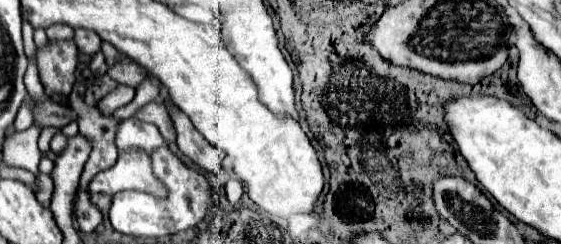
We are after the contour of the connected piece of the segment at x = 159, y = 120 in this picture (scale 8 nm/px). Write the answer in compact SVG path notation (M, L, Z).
M156 101L148 103L146 107L142 107L142 109L136 113L136 117L138 117L140 121L144 121L144 123L156 125L158 131L162 133L162 137L164 137L168 143L172 143L172 141L176 139L176 131L174 131L174 127L172 127L172 123L170 123L170 115L168 115L168 111L166 111L160 103L156 103Z

